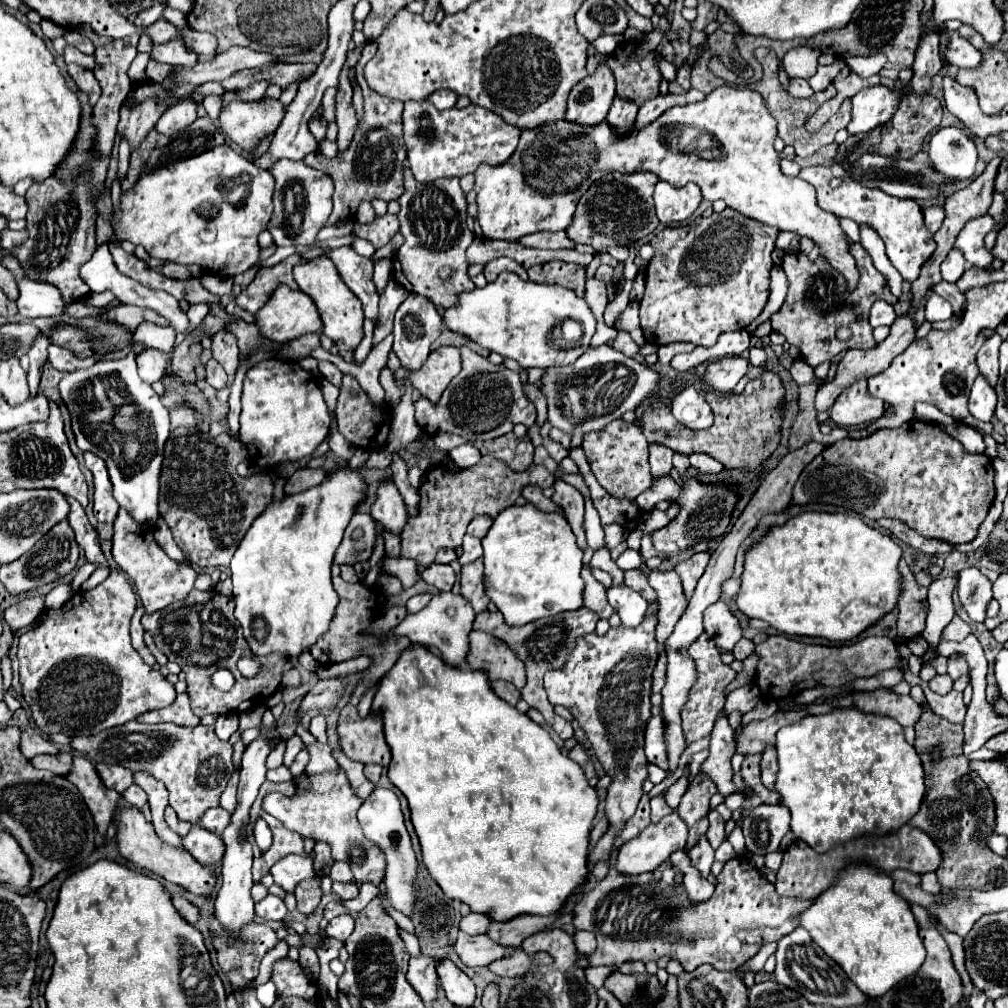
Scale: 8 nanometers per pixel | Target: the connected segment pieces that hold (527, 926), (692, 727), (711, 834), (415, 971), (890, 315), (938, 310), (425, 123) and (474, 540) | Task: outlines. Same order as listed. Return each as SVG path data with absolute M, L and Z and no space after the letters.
M519 915L517 919L513 917L511 921L503 921L503 923L495 921L493 925L489 925L487 935L491 939L495 939L497 943L501 943L501 945L515 945L515 947L519 947L529 935L551 927L557 919L559 919L559 915L553 915L553 917Z
M705 633L691 645L691 649L689 649L687 653L689 653L689 655L695 659L695 663L697 663L699 679L697 679L697 683L693 685L691 693L689 693L689 701L687 701L687 705L683 707L681 717L683 717L685 741L687 741L687 743L695 743L695 741L699 741L699 739L703 739L703 737L707 737L707 735L711 733L713 723L715 723L715 717L717 717L717 713L719 713L719 711L723 709L723 705L725 705L725 689L727 689L727 685L737 677L737 673L735 673L729 665L725 665L725 663L721 661L721 653L719 653L717 645L715 645Z
M715 809L709 811L707 819L709 819L709 829L705 833L707 841L711 841L711 847L717 849L721 845L721 841L725 839L725 821L721 819L721 815Z
M427 955L413 957L409 961L407 981L411 983L411 987L415 987L415 991L425 1001L425 1005L431 1005L437 999L437 991L439 991L435 959L427 957Z
M875 301L875 305L871 307L871 327L879 327L879 325L893 325L895 321L895 311L893 305L887 301Z
M933 293L933 295L929 295L927 301L925 301L925 317L927 317L927 321L931 321L931 323L943 321L943 319L953 317L953 309L951 309L951 305L949 305L943 297L939 297L939 295Z
M427 99L405 101L403 139L407 147L407 163L417 181L463 177L467 173L473 173L481 163L501 165L513 155L519 143L519 135L521 131L513 125L507 125L503 117L477 105L437 111Z
M465 535L462 543L463 554L459 557L461 565L467 565L475 559L483 556L483 548L481 539L470 535Z

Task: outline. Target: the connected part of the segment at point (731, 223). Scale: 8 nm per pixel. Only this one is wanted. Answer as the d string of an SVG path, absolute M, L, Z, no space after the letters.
M733 209L713 213L711 217L697 217L683 227L665 227L651 239L655 249L653 259L645 271L645 295L641 299L641 329L645 339L653 345L667 345L675 341L691 341L701 347L713 347L721 333L745 329L765 307L769 295L769 271L773 267L771 253L775 249L779 229L751 221Z

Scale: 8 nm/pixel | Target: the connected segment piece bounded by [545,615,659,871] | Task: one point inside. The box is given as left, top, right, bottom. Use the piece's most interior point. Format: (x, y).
(606, 684)

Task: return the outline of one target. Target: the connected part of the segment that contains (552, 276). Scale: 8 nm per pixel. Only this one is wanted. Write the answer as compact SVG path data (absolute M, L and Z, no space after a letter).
M549 261L543 265L535 265L527 269L529 279L535 283L559 283L567 289L573 289L579 297L585 293L585 269L573 263L563 261Z

